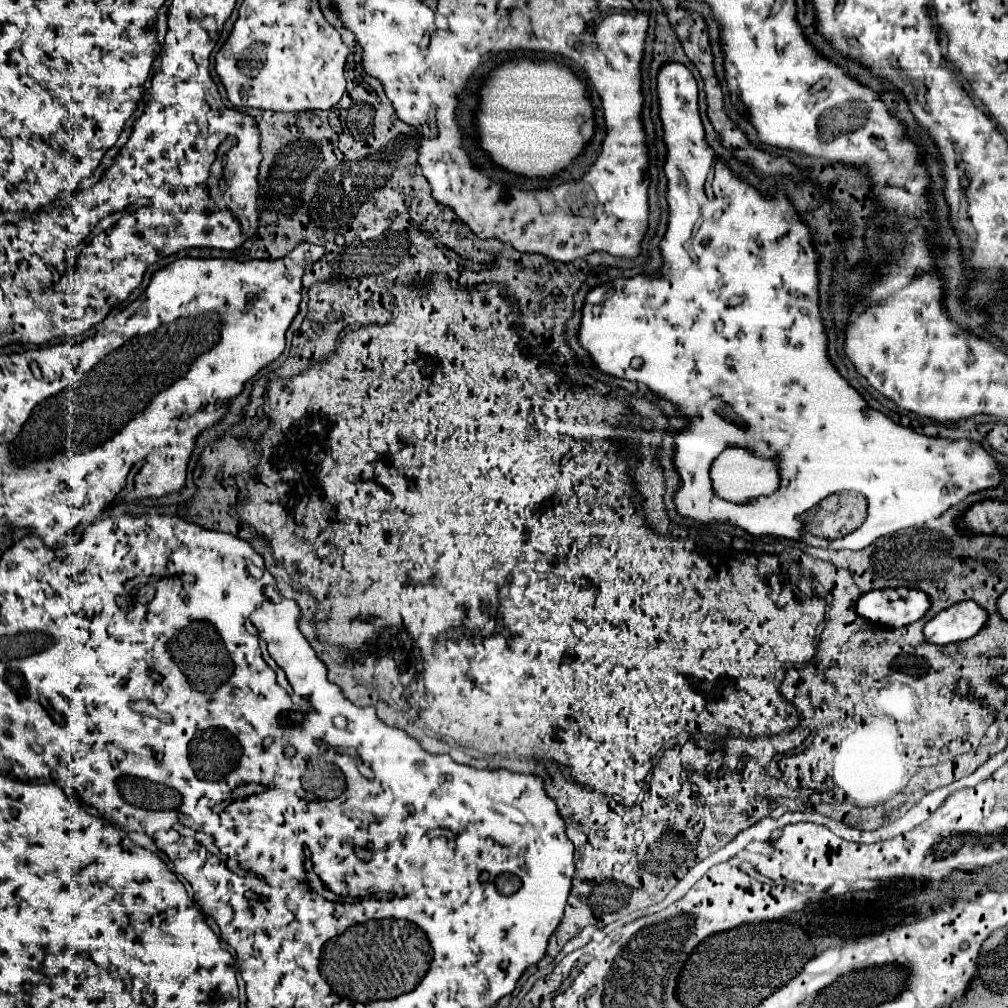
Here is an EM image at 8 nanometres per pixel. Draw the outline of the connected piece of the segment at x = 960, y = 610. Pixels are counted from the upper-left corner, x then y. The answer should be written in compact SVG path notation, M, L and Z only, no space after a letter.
M959 602L939 612L923 628L925 640L937 646L961 642L975 636L987 622L987 612L975 602Z

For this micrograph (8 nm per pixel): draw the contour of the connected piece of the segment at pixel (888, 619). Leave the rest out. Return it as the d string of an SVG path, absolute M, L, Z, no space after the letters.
M893 588L871 590L857 600L857 614L875 626L901 628L919 620L929 608L929 598L921 590Z

